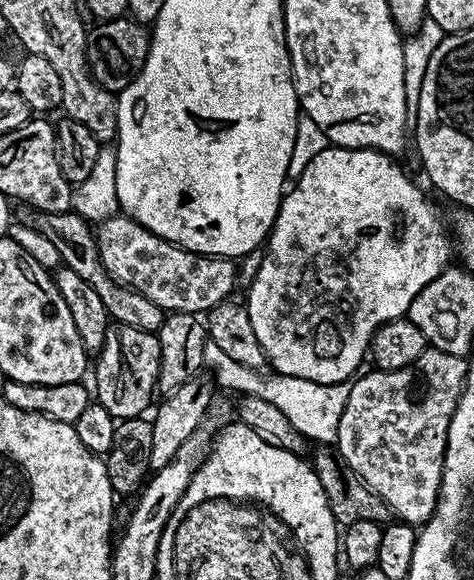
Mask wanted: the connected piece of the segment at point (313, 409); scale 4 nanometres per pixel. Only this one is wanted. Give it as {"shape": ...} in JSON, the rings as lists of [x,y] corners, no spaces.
{"shape":[[[206,339],[203,348],[202,367],[209,370],[215,380],[214,383],[220,388],[229,388],[235,394],[249,394],[259,396],[279,408],[291,424],[300,434],[308,440],[320,445],[332,445],[336,443],[339,430],[339,419],[346,407],[348,396],[354,381],[352,379],[341,382],[317,382],[303,374],[279,372],[263,376],[258,369],[252,366],[236,363],[231,360],[227,352],[224,352],[214,341]]]}

